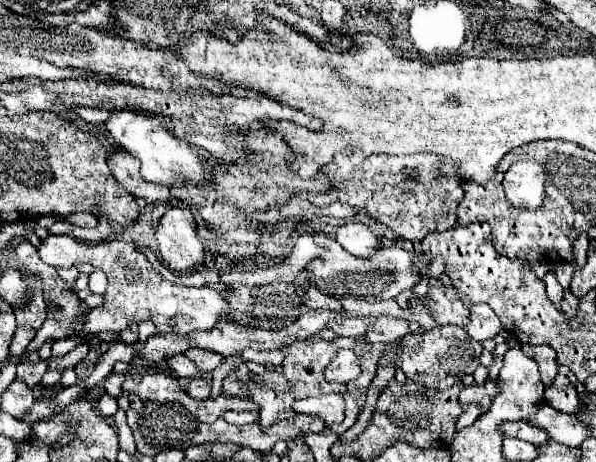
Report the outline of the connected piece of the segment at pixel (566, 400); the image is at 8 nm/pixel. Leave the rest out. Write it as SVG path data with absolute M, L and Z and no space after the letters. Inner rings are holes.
M556 375L552 385L544 389L544 399L550 407L568 415L576 415L576 411L580 409L576 386L570 383L568 377L564 375Z

